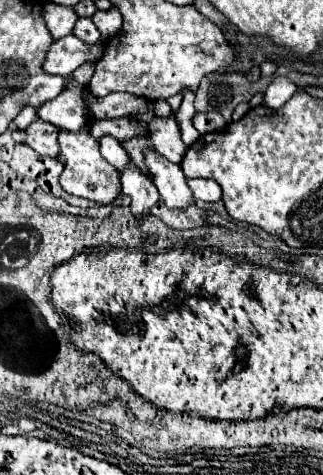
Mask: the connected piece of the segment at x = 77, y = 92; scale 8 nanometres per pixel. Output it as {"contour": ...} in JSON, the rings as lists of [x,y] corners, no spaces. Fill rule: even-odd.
{"contour":[[[68,78],[68,86],[60,96],[44,102],[36,112],[40,120],[66,130],[80,130],[88,122],[82,86],[74,78]]]}

